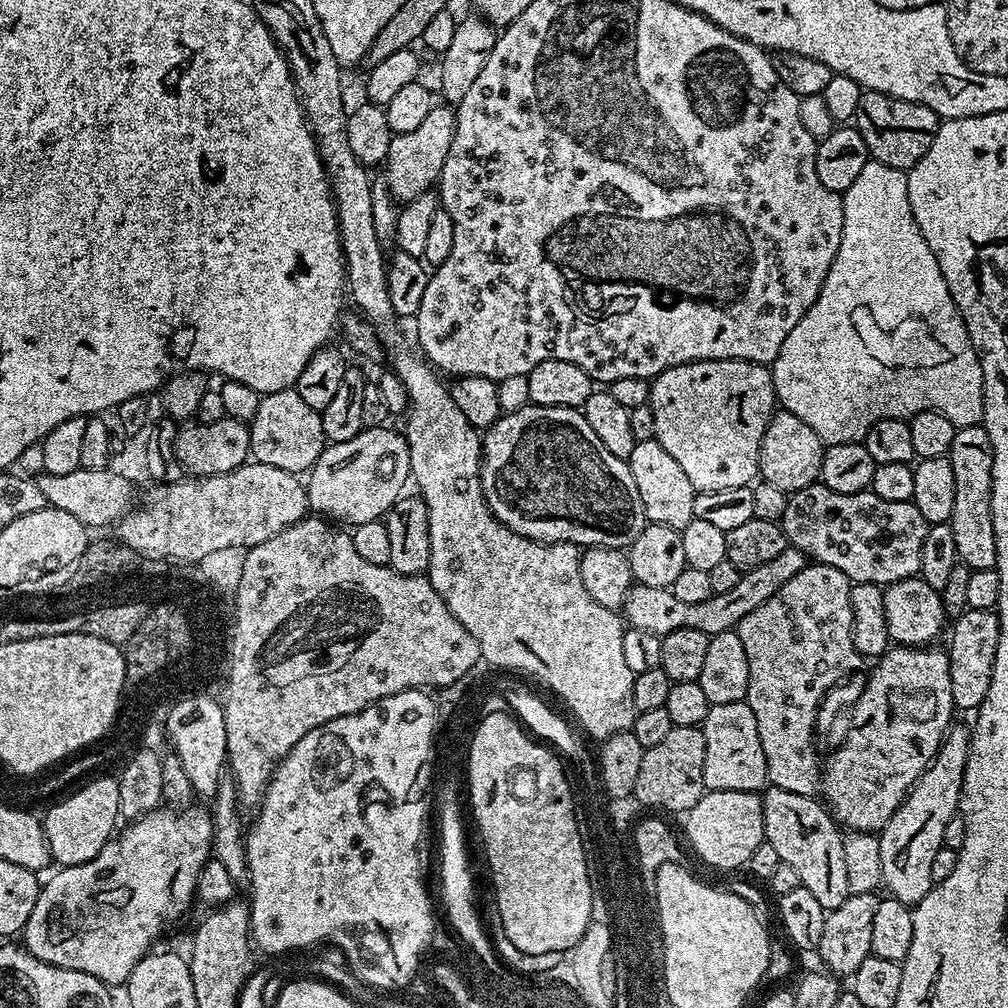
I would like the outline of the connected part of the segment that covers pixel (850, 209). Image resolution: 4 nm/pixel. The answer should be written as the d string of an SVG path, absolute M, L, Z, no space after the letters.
M869 158L866 162L866 166L862 166L862 170L859 172L857 180L851 184L850 190L846 190L842 194L842 199L844 201L842 242L838 246L838 254L834 254L834 262L826 274L826 282L822 282L822 290L818 294L814 306L810 306L810 310L806 310L806 314L802 314L802 322L798 322L798 326L794 326L794 330L790 330L790 334L786 334L786 342L782 342L782 350L778 350L778 358L774 358L774 362L770 366L779 407L785 412L789 412L798 418L802 418L802 422L806 422L806 426L810 426L810 430L814 430L814 434L818 434L818 438L823 444L825 444L825 446L830 444L841 444L842 442L854 442L855 444L863 442L868 433L868 428L874 426L874 422L878 422L884 416L898 418L899 420L908 420L911 417L917 416L919 412L940 412L956 429L981 423L984 419L984 379L982 378L980 359L976 353L976 348L970 342L970 334L966 330L966 322L962 318L958 306L954 306L954 298L946 286L946 278L942 278L942 270L938 270L938 258L934 258L934 250L930 250L926 238L922 238L922 234L918 230L918 222L914 222L914 210L910 210L907 171L902 168L895 168L894 166L886 166L886 162L878 162L877 160Z

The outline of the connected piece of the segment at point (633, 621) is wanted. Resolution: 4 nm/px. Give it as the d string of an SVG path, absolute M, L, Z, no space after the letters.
M789 547L778 554L771 562L763 566L754 566L754 570L743 573L738 586L733 586L727 594L712 594L706 602L682 602L674 598L671 588L658 586L642 586L633 583L628 596L624 599L622 616L631 627L638 630L650 630L650 634L658 634L663 638L674 630L689 628L702 630L708 637L717 636L720 632L730 632L739 629L742 618L750 614L750 610L758 610L766 598L774 598L794 574L798 574L806 567L806 557L797 548Z

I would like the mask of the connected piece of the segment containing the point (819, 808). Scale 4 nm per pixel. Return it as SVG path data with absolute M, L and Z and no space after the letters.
M769 787L762 796L762 818L765 841L778 850L780 863L795 870L800 887L810 890L818 906L825 910L842 906L850 894L850 882L846 879L844 836L827 807L816 796Z

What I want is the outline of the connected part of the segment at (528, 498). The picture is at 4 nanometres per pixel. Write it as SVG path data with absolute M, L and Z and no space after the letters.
M529 403L527 407L503 413L500 419L494 421L483 433L480 481L484 501L490 506L494 518L498 522L502 522L510 530L514 530L526 538L540 540L544 544L574 544L590 548L627 549L628 545L634 542L634 538L638 538L638 534L642 534L646 523L642 498L638 498L638 485L634 482L634 474L630 474L627 460L610 454L610 450L606 450L606 446L602 446L598 434L594 434L594 430L590 430L590 422L586 422L583 411L574 408L543 408Z

